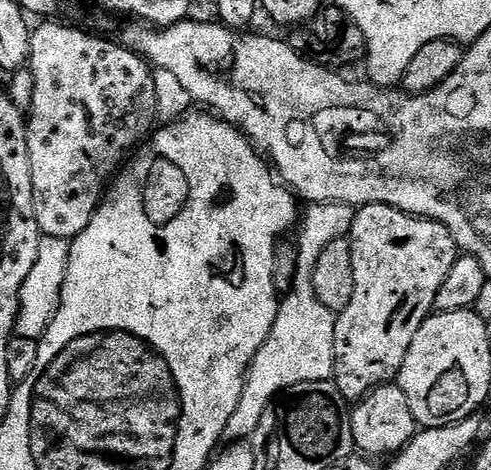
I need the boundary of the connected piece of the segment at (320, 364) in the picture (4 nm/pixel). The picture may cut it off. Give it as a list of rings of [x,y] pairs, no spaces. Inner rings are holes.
[[[312,203],[303,210],[297,228],[296,277],[289,293],[281,296],[276,325],[272,325],[268,341],[260,345],[256,357],[246,371],[246,384],[244,393],[240,393],[240,405],[236,405],[236,413],[232,413],[228,421],[225,433],[227,440],[249,440],[260,425],[260,417],[264,417],[264,409],[268,409],[268,405],[292,385],[324,381],[333,376],[336,315],[324,305],[320,305],[320,297],[316,297],[316,289],[312,289],[312,273],[324,249],[328,249],[332,241],[349,236],[354,212],[355,208],[346,203]]]

